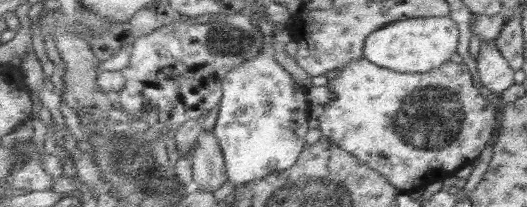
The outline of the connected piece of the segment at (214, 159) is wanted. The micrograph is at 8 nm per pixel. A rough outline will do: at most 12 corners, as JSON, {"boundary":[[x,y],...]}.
{"boundary":[[213,129],[202,131],[191,161],[197,189],[229,180],[224,149]]}

